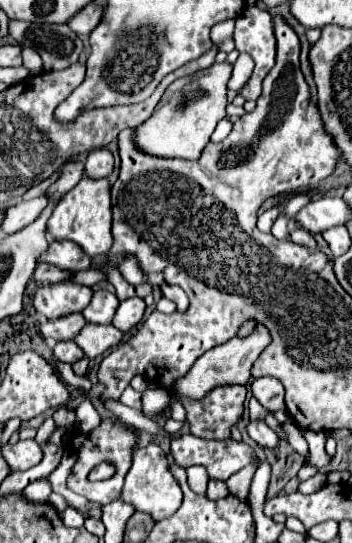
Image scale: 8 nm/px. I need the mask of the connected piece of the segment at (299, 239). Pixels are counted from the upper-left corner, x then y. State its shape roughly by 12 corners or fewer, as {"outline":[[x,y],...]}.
{"outline":[[302,228],[291,233],[293,242],[317,249],[314,237]]}

